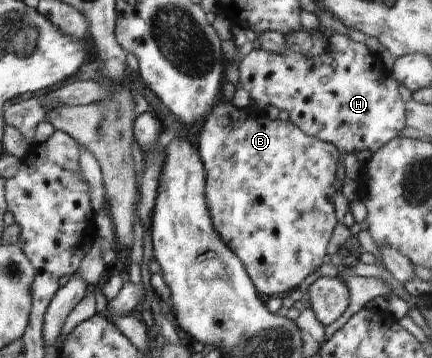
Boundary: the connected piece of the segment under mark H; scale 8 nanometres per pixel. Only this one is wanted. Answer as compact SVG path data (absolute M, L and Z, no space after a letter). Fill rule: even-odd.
M321 24L318 31L306 32L303 27L291 31L285 35L285 41L287 48L282 53L270 53L260 48L252 50L241 61L239 81L259 108L278 107L279 111L288 111L291 122L300 131L330 142L340 154L353 153L357 156L363 149L374 153L399 136L406 126L406 110L397 91L398 83L365 44Z

